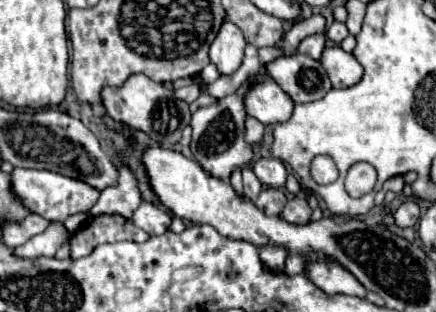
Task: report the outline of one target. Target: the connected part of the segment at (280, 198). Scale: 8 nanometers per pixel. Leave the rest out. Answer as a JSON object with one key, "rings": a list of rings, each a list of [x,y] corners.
{"rings":[[[264,188],[254,202],[266,216],[280,216],[286,204],[286,196],[280,188]]]}

